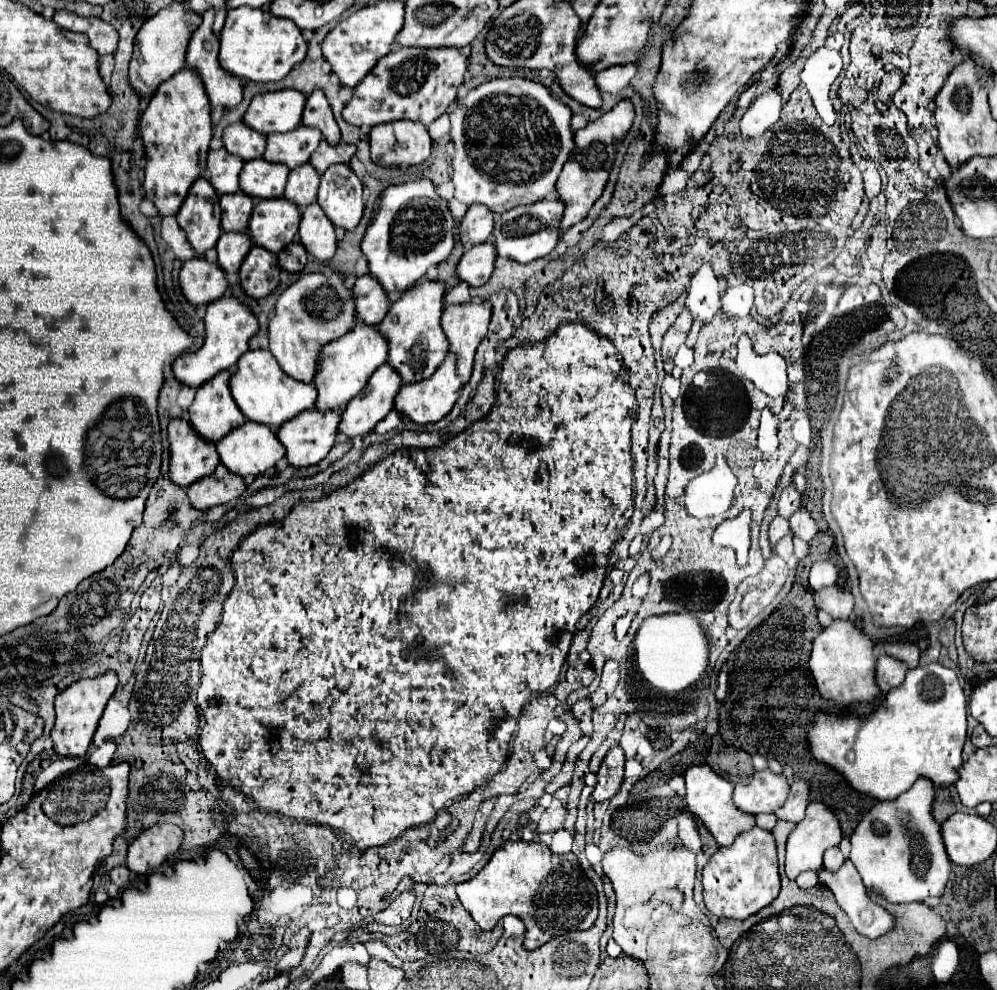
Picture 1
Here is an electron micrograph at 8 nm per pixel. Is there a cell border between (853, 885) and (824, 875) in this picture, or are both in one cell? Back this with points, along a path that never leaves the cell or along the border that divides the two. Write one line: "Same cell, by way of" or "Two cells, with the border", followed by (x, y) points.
Same cell, by way of (839, 883)

